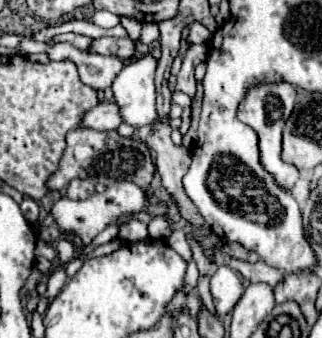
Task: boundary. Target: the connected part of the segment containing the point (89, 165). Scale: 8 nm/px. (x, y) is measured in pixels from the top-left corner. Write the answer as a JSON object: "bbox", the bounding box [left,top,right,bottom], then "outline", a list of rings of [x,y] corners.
{"bbox":[48,126,156,194],"outline":[[[78,126],[78,128],[68,132],[66,144],[68,146],[64,150],[60,170],[56,174],[52,174],[52,178],[48,180],[50,190],[62,190],[70,184],[70,180],[84,178],[84,180],[90,180],[94,184],[100,182],[106,186],[110,186],[112,182],[118,182],[118,180],[130,180],[150,194],[148,186],[152,182],[156,166],[152,162],[152,150],[144,142],[134,140],[134,138],[124,138],[116,130],[98,132],[92,128]]]}

